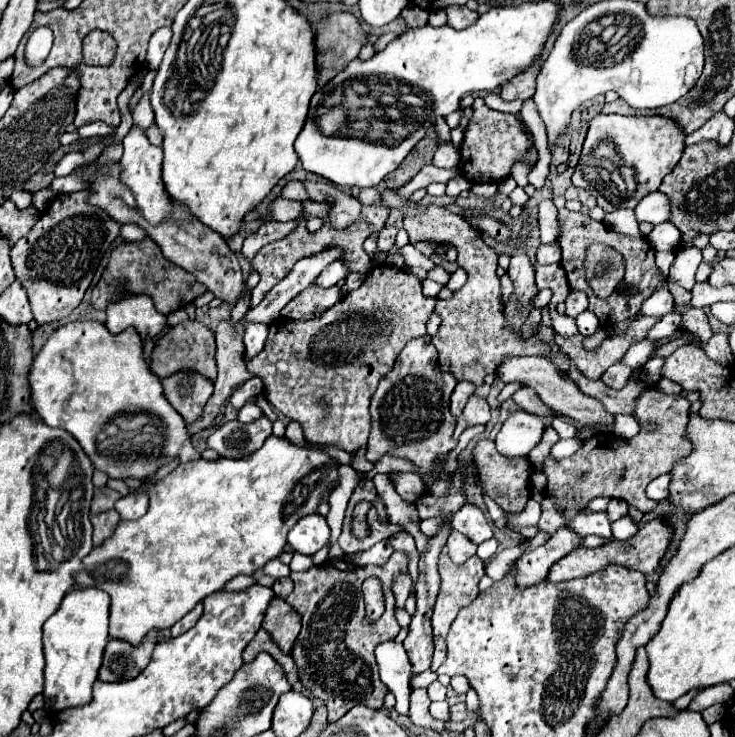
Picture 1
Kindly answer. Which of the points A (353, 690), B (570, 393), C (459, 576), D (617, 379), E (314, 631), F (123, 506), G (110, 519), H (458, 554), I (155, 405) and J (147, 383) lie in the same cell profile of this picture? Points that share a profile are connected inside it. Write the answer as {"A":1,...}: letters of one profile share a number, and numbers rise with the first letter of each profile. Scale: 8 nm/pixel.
{"A":1,"B":2,"C":3,"D":4,"E":1,"F":5,"G":6,"H":7,"I":8,"J":8}

